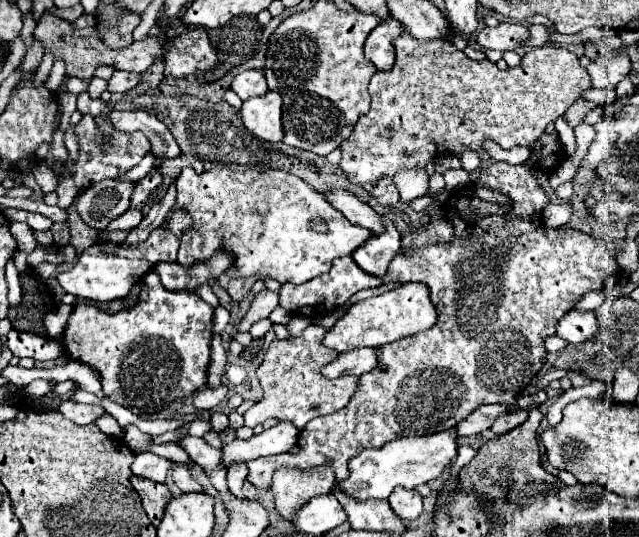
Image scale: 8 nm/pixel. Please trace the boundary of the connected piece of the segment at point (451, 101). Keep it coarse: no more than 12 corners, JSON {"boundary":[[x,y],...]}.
{"boundary":[[395,40],[339,168],[395,206],[437,154],[531,146],[591,86],[541,46],[499,70]]}

